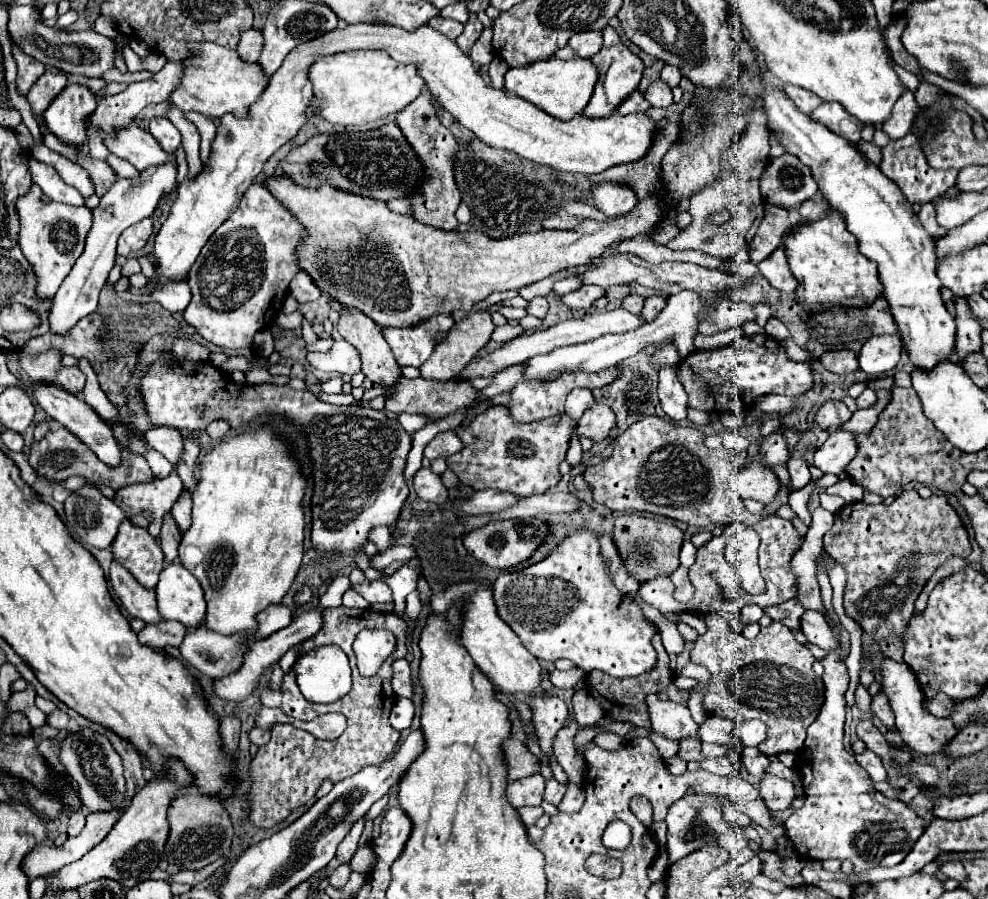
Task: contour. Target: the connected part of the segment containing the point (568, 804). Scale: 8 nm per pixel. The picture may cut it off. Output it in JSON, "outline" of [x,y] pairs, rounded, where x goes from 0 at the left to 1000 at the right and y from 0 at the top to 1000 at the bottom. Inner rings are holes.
{"outline":[[[576,870],[576,872],[574,872],[574,883],[572,883],[570,890],[564,894],[564,901],[578,905],[578,903],[588,901],[590,892],[592,892],[592,881],[590,881],[590,877]]]}

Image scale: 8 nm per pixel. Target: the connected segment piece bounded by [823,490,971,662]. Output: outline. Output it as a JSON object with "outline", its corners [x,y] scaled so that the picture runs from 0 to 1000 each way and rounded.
{"outline":[[[926,545],[906,554],[904,561],[855,561],[845,572],[843,587],[833,598],[835,612],[853,627],[857,636],[853,674],[873,703],[884,703],[894,727],[914,736],[916,694],[924,685],[924,674],[938,645],[961,621],[983,616],[979,590],[959,558],[959,552],[934,556]]]}

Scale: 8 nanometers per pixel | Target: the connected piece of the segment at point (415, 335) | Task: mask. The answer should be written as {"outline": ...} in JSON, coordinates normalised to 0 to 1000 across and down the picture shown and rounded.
{"outline":[[[444,349],[428,360],[416,365],[392,365],[390,378],[398,389],[398,396],[404,407],[426,407],[438,392],[440,380],[438,372],[456,367],[461,360],[456,349]]]}

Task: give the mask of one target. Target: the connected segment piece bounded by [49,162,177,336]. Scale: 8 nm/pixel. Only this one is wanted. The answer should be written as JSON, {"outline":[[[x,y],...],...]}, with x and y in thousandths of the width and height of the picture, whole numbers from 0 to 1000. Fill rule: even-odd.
{"outline":[[[169,180],[163,185],[153,185],[151,189],[145,189],[139,198],[122,198],[118,200],[112,211],[102,220],[100,229],[94,234],[94,251],[88,260],[86,278],[76,291],[72,305],[64,311],[60,318],[54,340],[50,345],[50,367],[58,374],[68,374],[70,367],[86,352],[90,352],[98,343],[98,331],[108,314],[108,307],[116,294],[116,276],[118,265],[127,254],[131,254],[137,247],[143,247],[145,242],[151,242],[161,222],[169,216],[173,216],[179,207],[179,182]]]}

